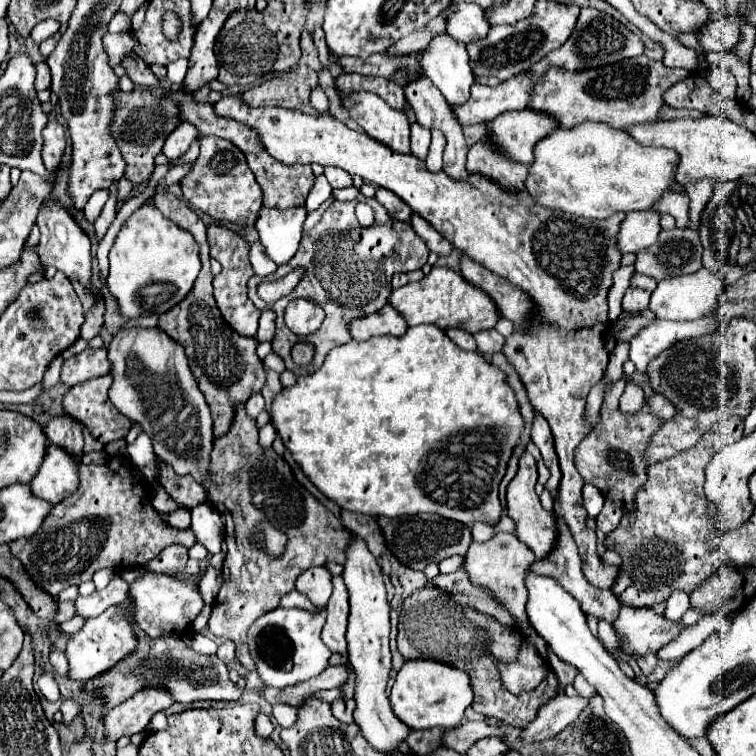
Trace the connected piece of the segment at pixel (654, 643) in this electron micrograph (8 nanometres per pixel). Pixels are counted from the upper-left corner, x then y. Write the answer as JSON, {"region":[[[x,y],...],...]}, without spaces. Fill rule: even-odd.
{"region":[[[621,607],[613,627],[621,637],[621,651],[629,659],[645,655],[647,651],[659,651],[681,631],[675,621],[669,621],[665,615],[659,615],[647,607]]]}

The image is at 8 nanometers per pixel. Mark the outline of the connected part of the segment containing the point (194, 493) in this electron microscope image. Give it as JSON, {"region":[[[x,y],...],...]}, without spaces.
{"region":[[[159,461],[159,483],[171,495],[171,499],[179,503],[179,507],[193,509],[207,501],[205,489],[195,479],[175,475],[175,471],[171,471],[171,467],[167,467],[163,461]]]}

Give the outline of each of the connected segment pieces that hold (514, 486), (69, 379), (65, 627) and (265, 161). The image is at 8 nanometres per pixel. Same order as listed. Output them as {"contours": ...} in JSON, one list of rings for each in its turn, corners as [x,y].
{"contours":[[[[525,451],[521,455],[521,459],[519,459],[517,475],[511,479],[511,483],[507,487],[507,509],[509,509],[509,515],[517,523],[517,533],[515,535],[535,553],[535,557],[539,561],[539,559],[543,559],[543,555],[547,555],[547,551],[551,551],[551,547],[555,547],[557,525],[555,525],[555,529],[547,529],[547,525],[549,525],[549,513],[539,503],[539,495],[535,493],[535,483],[537,483],[535,459],[533,459],[531,453]]],[[[85,349],[83,353],[65,359],[61,367],[61,381],[65,385],[77,385],[93,377],[101,377],[109,373],[109,359],[107,359],[107,349]]],[[[75,616],[64,623],[60,624],[59,629],[62,633],[73,635],[77,632],[85,623],[84,617]]],[[[169,91],[165,93],[167,97],[179,101],[181,105],[181,111],[183,111],[183,121],[191,121],[195,127],[199,127],[199,133],[201,135],[217,135],[217,137],[223,137],[227,141],[231,141],[233,145],[237,145],[245,157],[247,157],[247,163],[251,167],[251,171],[255,173],[255,179],[259,183],[259,187],[263,189],[263,205],[265,207],[275,207],[275,209],[289,209],[289,207],[297,207],[301,203],[305,203],[313,183],[315,183],[315,177],[313,177],[313,171],[309,165],[285,165],[285,163],[277,163],[275,159],[271,159],[271,155],[263,149],[261,141],[257,139],[255,131],[249,129],[247,125],[241,125],[233,119],[223,119],[223,117],[217,117],[215,111],[213,111],[213,105],[209,103],[197,103],[191,95],[183,95],[183,93],[177,93],[177,91]]]]}

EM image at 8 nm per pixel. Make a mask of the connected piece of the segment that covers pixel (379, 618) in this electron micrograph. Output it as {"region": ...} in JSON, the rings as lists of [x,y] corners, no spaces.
{"region":[[[353,535],[351,547],[347,547],[347,563],[343,571],[345,585],[349,589],[349,625],[347,625],[347,653],[349,663],[357,675],[355,689],[355,723],[361,727],[363,735],[377,751],[395,751],[399,741],[403,741],[409,733],[409,727],[403,725],[395,713],[391,711],[389,699],[385,695],[385,685],[391,669],[391,653],[389,653],[389,603],[385,597],[385,585],[381,579],[379,565],[367,545],[363,545],[361,537]]]}

